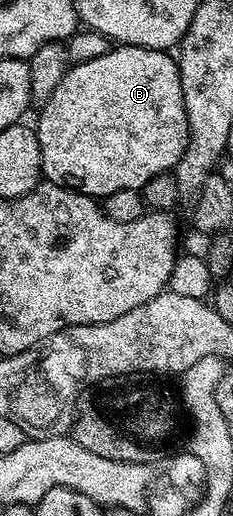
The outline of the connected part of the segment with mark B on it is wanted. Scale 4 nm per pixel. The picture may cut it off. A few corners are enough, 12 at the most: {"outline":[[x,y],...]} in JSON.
{"outline":[[118,44],[65,70],[46,182],[144,190],[190,148],[181,67]]}

